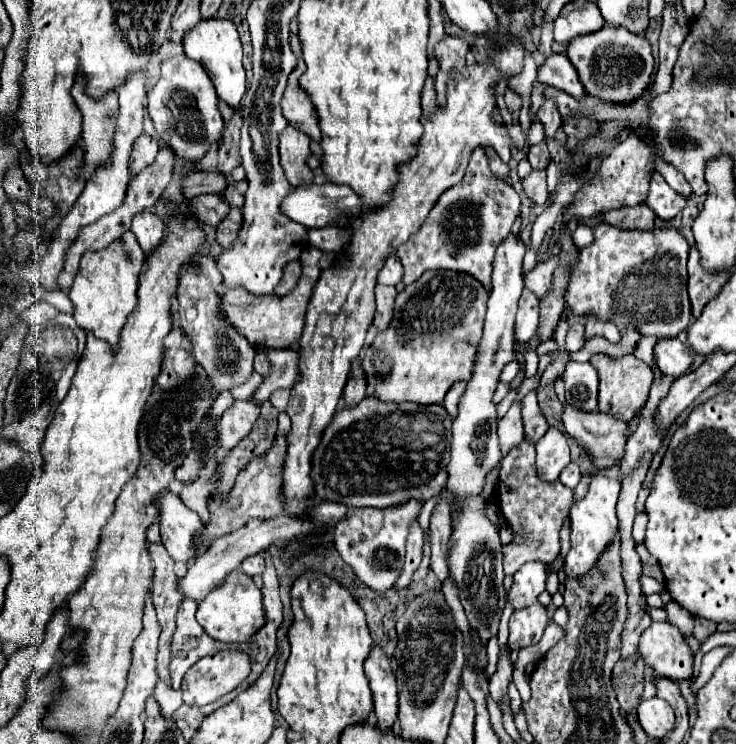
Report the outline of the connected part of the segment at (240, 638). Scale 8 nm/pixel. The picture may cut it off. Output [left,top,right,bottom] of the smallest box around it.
[196,570,266,642]

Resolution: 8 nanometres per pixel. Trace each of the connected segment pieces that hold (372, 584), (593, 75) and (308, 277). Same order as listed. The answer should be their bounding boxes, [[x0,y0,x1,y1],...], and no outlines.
[[336,502,422,594],[564,24,654,104],[220,246,322,348]]

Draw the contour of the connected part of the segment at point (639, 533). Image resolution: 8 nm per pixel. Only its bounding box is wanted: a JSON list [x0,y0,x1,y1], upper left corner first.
[634,512,646,544]

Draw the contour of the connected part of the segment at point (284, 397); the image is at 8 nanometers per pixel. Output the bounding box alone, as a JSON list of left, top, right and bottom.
[270,390,290,410]

